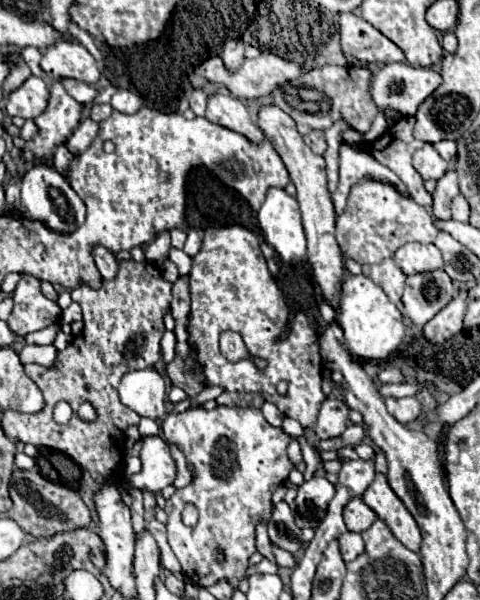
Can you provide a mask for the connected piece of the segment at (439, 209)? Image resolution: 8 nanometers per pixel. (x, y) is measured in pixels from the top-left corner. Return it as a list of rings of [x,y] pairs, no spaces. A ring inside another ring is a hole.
[[[454,169],[446,171],[438,183],[436,183],[436,191],[432,193],[434,197],[434,215],[438,219],[450,219],[450,201],[460,193],[458,189],[458,175]]]

